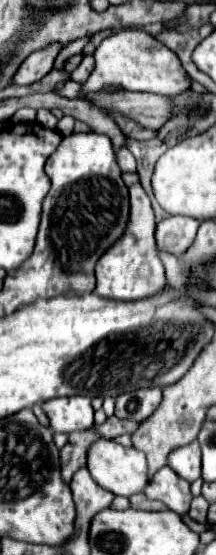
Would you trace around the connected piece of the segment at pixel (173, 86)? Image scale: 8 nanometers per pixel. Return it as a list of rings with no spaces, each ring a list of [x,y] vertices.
[[[124,28],[106,36],[96,46],[94,60],[96,60],[96,66],[90,78],[86,80],[79,98],[84,98],[86,92],[102,90],[104,86],[120,86],[124,90],[154,92],[162,96],[176,96],[190,86],[188,74],[182,68],[176,52],[172,52],[166,44],[162,44],[160,40],[156,40],[154,36],[150,36],[140,28]]]

